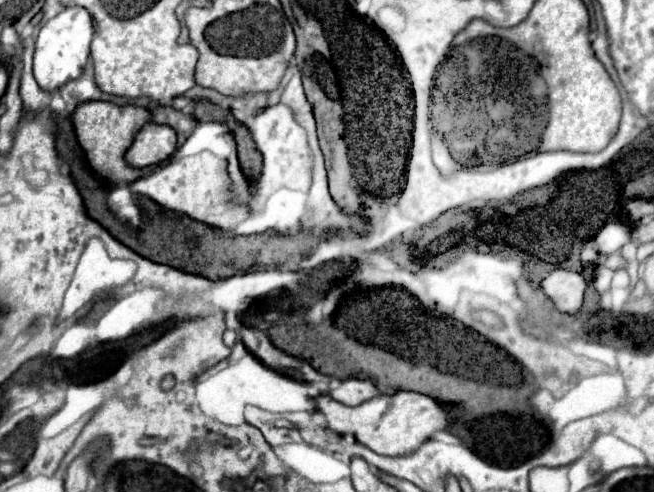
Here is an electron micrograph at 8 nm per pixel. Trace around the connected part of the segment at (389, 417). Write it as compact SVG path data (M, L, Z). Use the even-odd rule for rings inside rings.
M397 392L393 396L377 396L361 406L345 406L327 394L315 396L315 410L327 420L327 428L337 434L353 434L357 442L385 456L401 456L415 450L433 432L445 430L449 424L449 414L433 398L417 392Z

